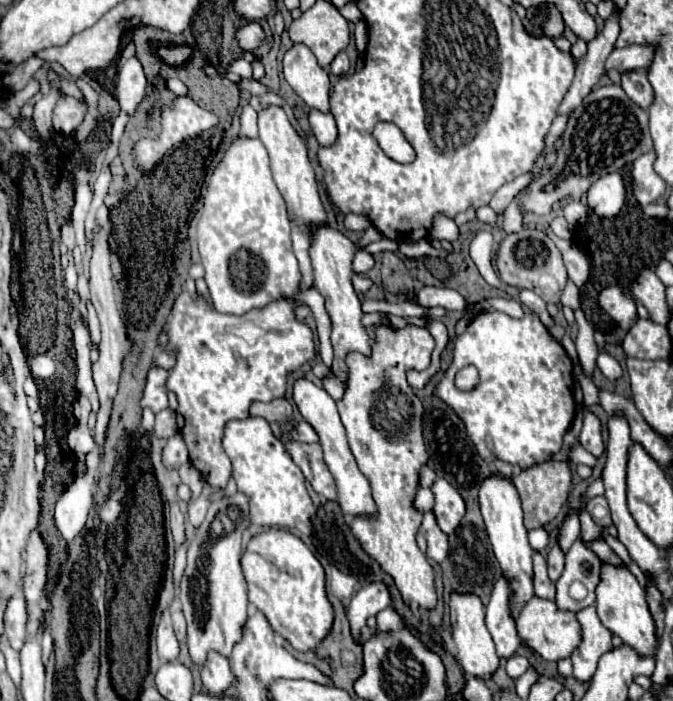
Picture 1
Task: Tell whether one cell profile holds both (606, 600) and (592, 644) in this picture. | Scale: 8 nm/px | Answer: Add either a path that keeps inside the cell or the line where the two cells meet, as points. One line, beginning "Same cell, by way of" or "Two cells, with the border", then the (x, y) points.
Two cells, with the border (596, 605), (596, 611), (599, 615), (599, 620), (601, 620), (603, 626), (605, 626), (605, 628), (608, 628), (614, 635)

